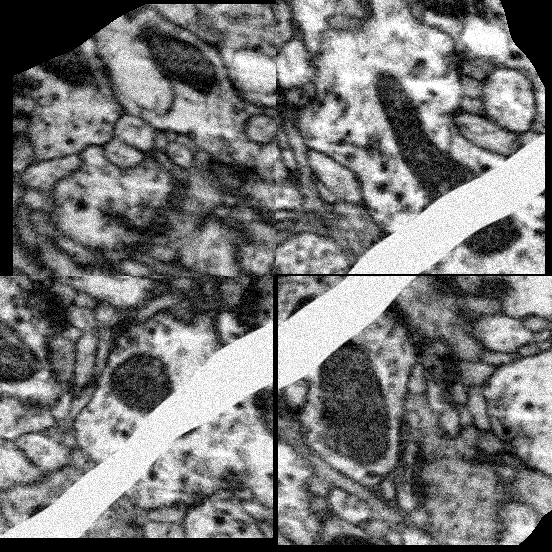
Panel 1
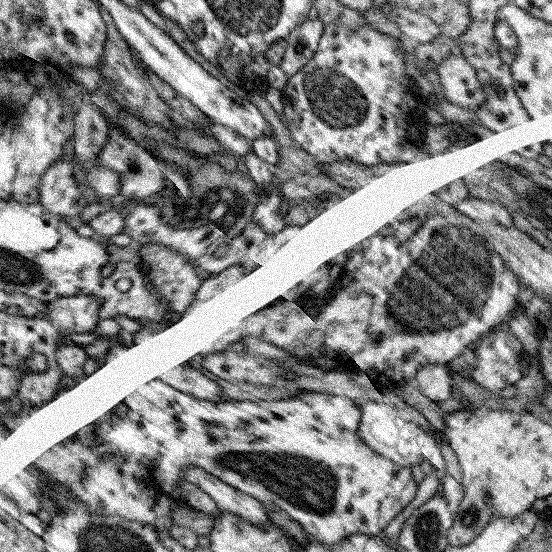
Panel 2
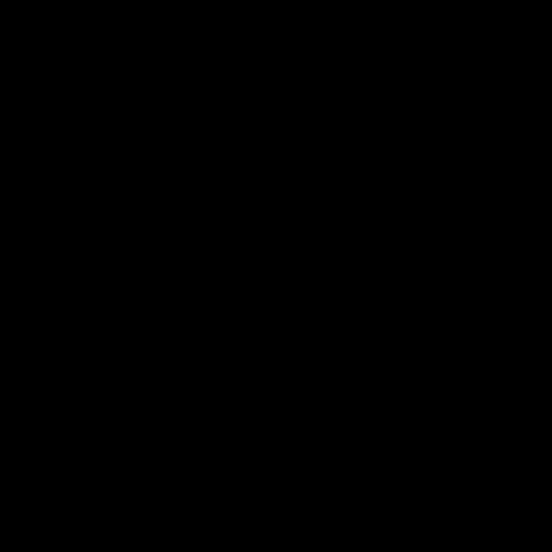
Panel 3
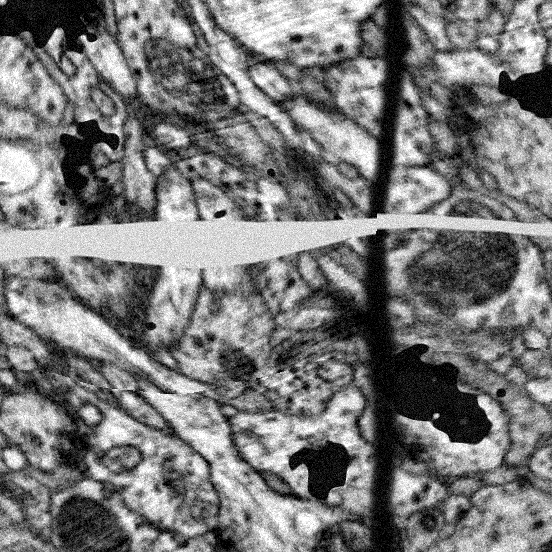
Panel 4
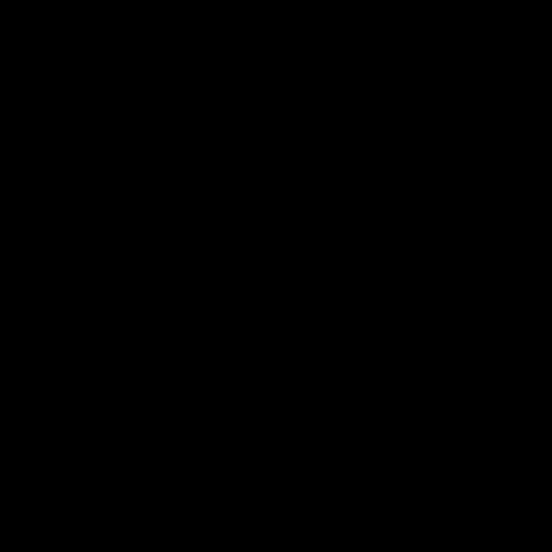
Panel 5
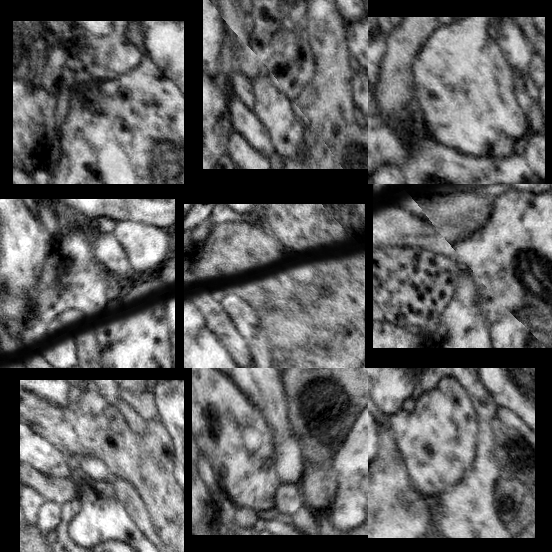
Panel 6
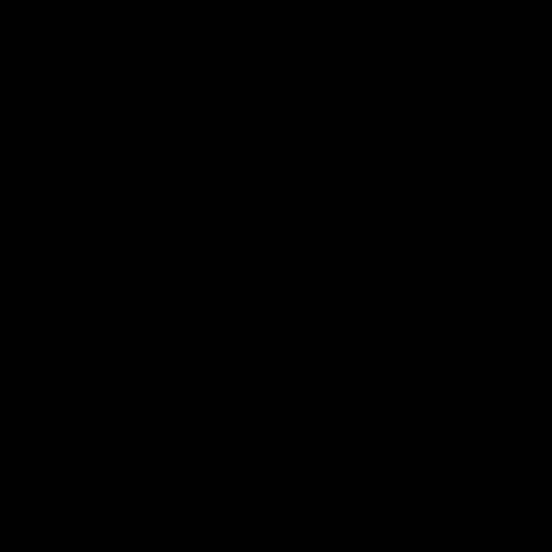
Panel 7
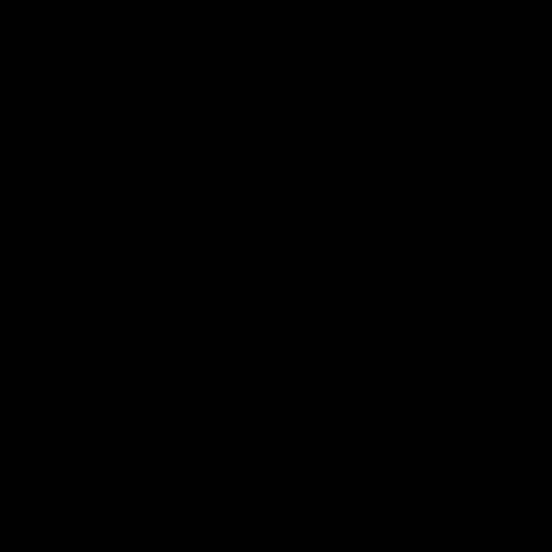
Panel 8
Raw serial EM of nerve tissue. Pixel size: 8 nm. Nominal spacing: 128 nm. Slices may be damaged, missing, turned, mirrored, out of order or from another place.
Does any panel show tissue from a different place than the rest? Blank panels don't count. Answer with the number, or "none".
none

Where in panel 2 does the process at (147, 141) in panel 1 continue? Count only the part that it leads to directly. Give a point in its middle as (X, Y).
(56, 191)

